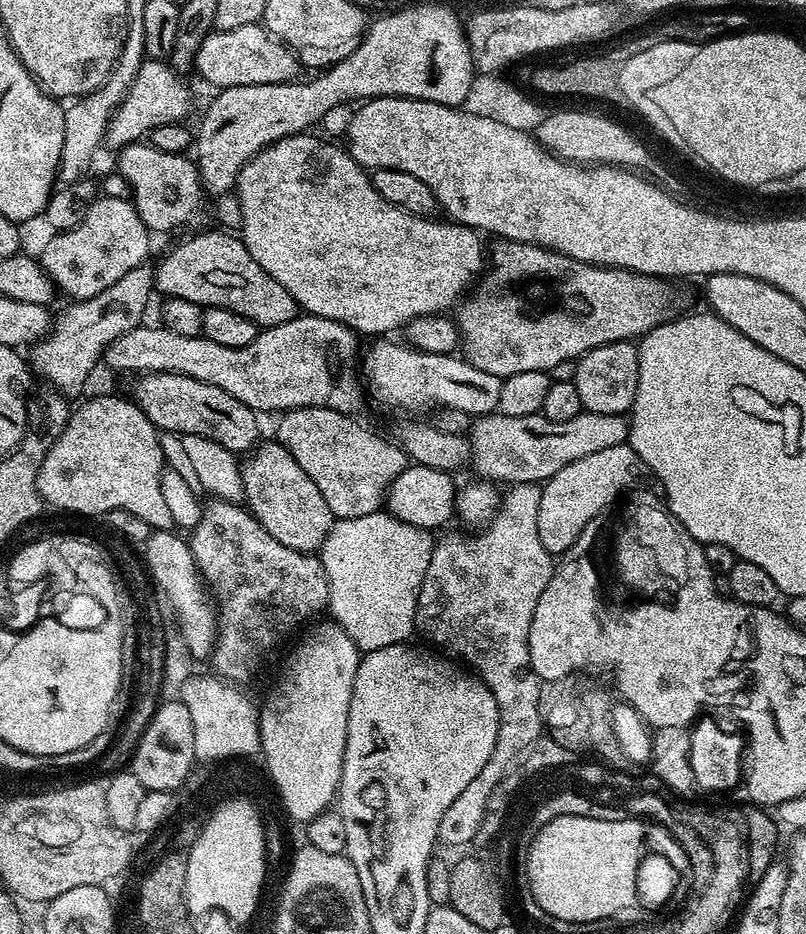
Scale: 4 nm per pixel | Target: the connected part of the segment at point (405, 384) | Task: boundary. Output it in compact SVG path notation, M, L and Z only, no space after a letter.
M380 338L373 344L376 345L365 356L363 353L362 376L366 381L367 395L369 392L382 407L420 412L438 403L436 405L441 409L466 411L473 418L497 411L501 377L478 370L456 354L443 356L422 352L404 342L395 344L392 338Z

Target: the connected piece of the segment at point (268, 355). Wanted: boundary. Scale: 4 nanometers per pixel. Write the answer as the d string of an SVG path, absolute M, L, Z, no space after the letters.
M298 314L290 322L257 331L250 346L218 346L201 334L186 338L163 326L141 326L108 345L103 363L120 372L177 372L218 386L258 414L283 414L294 408L329 408L359 413L362 380L358 375L357 333L330 318Z

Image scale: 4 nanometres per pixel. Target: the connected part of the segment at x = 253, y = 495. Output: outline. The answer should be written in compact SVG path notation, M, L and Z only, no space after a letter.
M275 439L266 440L257 443L256 447L243 457L240 466L247 507L254 519L268 531L270 538L278 538L282 546L290 546L290 550L299 552L319 553L334 523L330 506L326 506L326 498L322 498L318 486L310 482L310 474L306 474L306 470L302 470L298 462L294 462L294 454L290 454L290 450L286 450L286 446L282 446Z

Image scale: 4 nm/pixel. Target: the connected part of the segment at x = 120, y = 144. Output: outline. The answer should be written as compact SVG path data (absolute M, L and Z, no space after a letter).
M145 59L138 70L136 81L116 108L107 131L104 132L104 144L119 150L128 144L143 141L156 127L163 124L179 124L187 121L188 111L192 108L192 92L188 89L185 77L163 60Z

